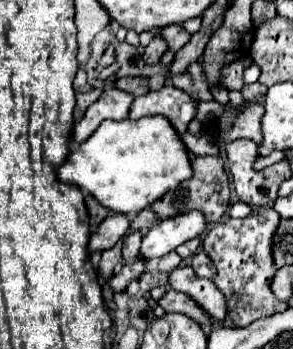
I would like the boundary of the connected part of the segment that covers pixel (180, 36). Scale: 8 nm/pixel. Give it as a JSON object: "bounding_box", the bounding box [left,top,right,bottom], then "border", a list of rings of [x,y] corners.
{"bounding_box":[157,24,189,52],"border":[[[173,24],[173,26],[167,26],[167,28],[161,28],[161,30],[157,30],[157,36],[161,36],[165,42],[167,42],[167,46],[169,46],[169,50],[171,52],[177,52],[181,46],[185,46],[187,42],[189,42],[189,34],[183,30],[183,26],[181,24]]]}

